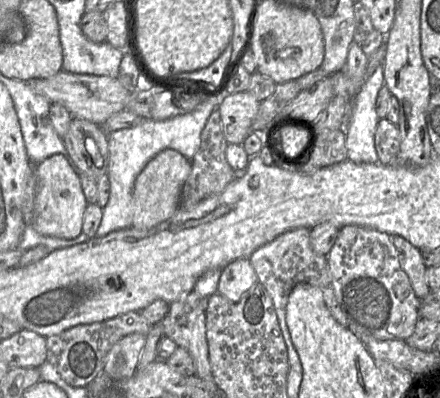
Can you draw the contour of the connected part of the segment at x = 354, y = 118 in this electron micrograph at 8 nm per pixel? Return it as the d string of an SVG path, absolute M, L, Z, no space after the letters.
M379 65L349 103L346 148L347 159L354 163L380 163L375 149L375 133L380 120L376 100L383 85L383 65Z

